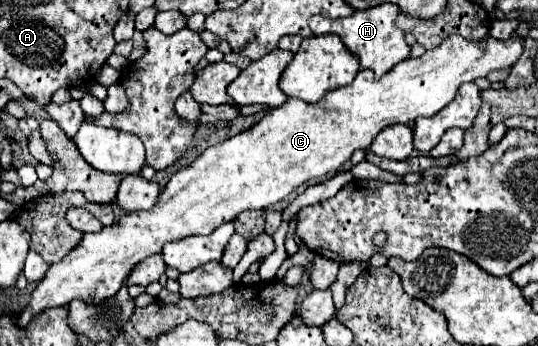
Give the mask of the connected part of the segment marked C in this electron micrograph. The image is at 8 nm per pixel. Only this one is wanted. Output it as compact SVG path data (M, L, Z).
M450 35L432 51L426 51L418 59L406 59L398 63L388 75L374 79L372 71L360 69L356 79L350 85L338 87L334 91L328 91L326 97L322 97L318 103L310 105L300 99L288 97L284 105L268 111L262 121L258 121L252 129L242 131L218 145L208 147L192 165L182 167L176 171L168 185L162 189L160 199L150 211L134 211L122 217L112 227L104 227L98 233L86 233L82 243L72 249L60 263L54 263L46 277L38 283L36 291L30 297L30 303L24 307L24 311L18 317L18 323L24 327L30 323L32 313L38 315L46 307L62 307L68 305L72 299L82 299L86 303L100 303L108 297L112 297L128 279L130 271L136 263L142 259L156 255L162 251L164 243L184 239L188 235L208 235L214 229L218 229L222 223L232 221L238 217L238 213L248 209L266 209L280 199L286 199L294 189L300 185L320 179L324 175L332 175L338 171L342 163L350 159L350 155L358 149L368 149L372 139L390 125L398 123L410 123L416 117L432 117L440 109L444 109L458 93L458 87L466 81L474 81L478 77L486 77L494 69L508 69L512 67L522 53L522 39L514 35L508 41L500 41L494 37L488 37L484 41L468 41L460 35Z

